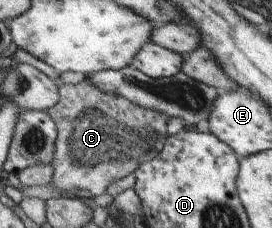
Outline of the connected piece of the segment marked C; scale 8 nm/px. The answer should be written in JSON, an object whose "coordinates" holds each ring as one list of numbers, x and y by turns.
{"coordinates":[[84,79,79,84,62,84,60,89,61,99,48,112,57,122,59,136,53,159,54,181,51,186,65,192,89,191,95,196,106,193,106,189,122,177,135,173,145,162,153,160,160,155,162,148,169,139,166,125,170,119,168,113,160,113,158,109,150,109,144,105,138,105,122,95,104,93,98,89,98,85,92,85]]}

